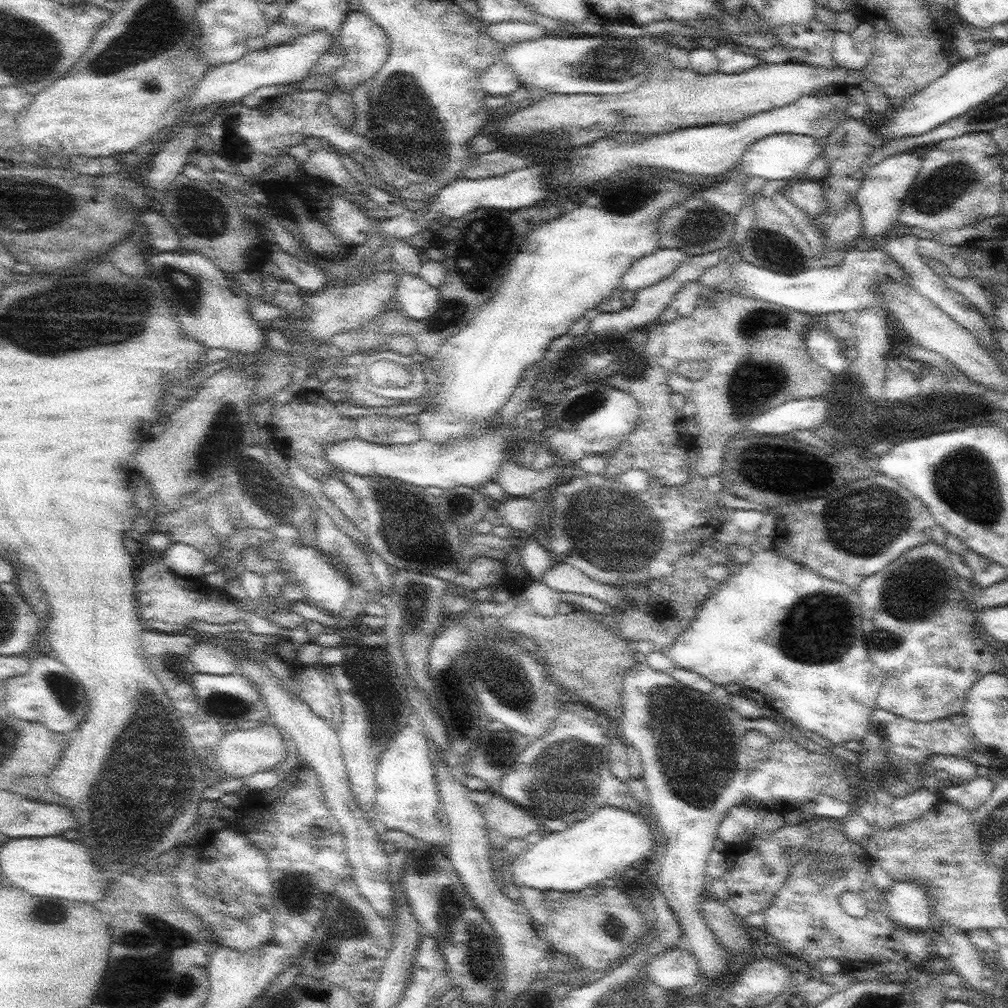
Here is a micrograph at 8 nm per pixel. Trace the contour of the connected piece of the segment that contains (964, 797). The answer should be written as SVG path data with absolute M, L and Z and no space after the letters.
M978 777L962 785L950 785L941 792L941 800L948 803L960 803L968 811L976 811L991 796L996 782L990 778Z

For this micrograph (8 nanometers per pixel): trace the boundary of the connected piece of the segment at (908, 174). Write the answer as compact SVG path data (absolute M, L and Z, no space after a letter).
M902 152L894 156L886 157L883 161L866 168L856 201L862 211L862 232L864 238L875 241L876 236L887 237L892 226L898 222L898 216L902 210L904 197L908 194L910 186L914 184L920 168L922 168L921 154L916 152Z

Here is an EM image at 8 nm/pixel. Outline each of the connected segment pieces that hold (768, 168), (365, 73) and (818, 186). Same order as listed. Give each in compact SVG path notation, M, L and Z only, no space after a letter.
M790 133L766 136L752 144L731 170L742 170L748 178L761 176L766 181L794 178L798 174L805 174L810 163L819 156L819 150L817 140L812 136Z
M350 11L341 31L346 63L335 73L336 85L340 90L351 93L356 87L371 83L373 77L388 60L390 40L386 32L366 11Z
M792 181L780 191L788 195L794 204L804 209L810 216L824 214L828 210L828 199L824 195L824 185L819 181Z

